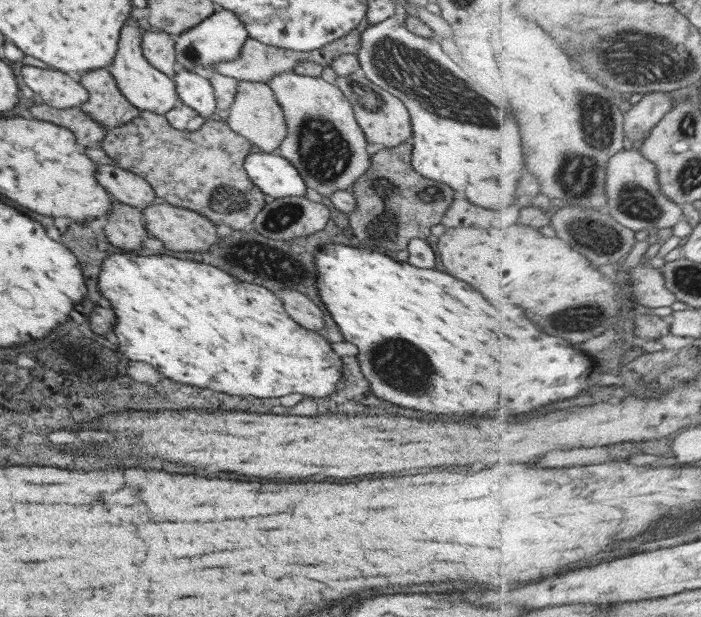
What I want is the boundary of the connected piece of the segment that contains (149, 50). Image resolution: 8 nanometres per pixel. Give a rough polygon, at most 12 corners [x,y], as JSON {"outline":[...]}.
{"outline":[[143,31],[146,60],[171,79],[177,60],[174,36]]}

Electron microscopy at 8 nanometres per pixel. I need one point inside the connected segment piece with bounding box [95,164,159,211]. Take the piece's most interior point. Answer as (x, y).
(125, 187)

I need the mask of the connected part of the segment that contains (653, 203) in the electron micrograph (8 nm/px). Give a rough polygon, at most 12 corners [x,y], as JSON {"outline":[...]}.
{"outline":[[639,150],[609,164],[609,211],[640,232],[674,228],[682,204]]}

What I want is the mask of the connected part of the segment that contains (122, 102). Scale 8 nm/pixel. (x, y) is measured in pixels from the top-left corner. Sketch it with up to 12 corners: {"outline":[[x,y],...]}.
{"outline":[[108,68],[81,75],[89,99],[80,108],[107,129],[141,111]]}

